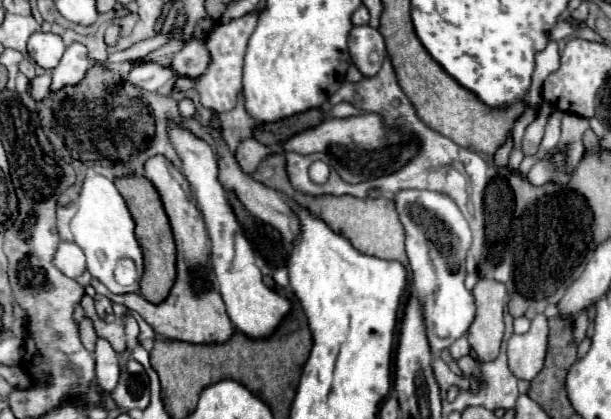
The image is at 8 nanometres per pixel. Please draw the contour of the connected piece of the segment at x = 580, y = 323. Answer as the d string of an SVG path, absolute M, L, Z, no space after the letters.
M584 310L584 312L580 312L578 318L574 320L574 340L576 340L576 342L582 342L582 338L586 336L586 328L588 328L588 324L590 324L590 320L588 320L588 312Z

